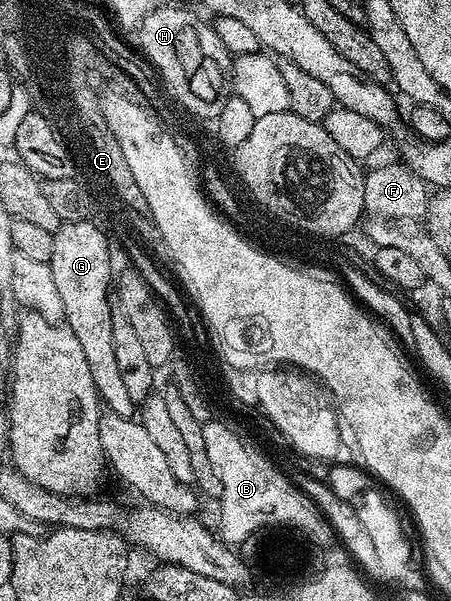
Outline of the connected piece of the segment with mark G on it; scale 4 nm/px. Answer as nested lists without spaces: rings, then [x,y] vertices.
[[[93,221],[85,222],[64,222],[56,233],[54,233],[54,243],[52,244],[52,260],[50,271],[52,280],[56,280],[56,288],[60,291],[60,300],[64,303],[64,312],[66,317],[64,325],[69,328],[80,340],[80,349],[88,359],[88,368],[92,372],[92,384],[96,384],[101,405],[107,411],[125,418],[134,418],[136,414],[136,404],[132,400],[131,394],[127,391],[124,380],[120,376],[118,365],[116,365],[116,352],[112,345],[112,324],[114,323],[115,311],[110,311],[110,302],[112,306],[112,274],[110,278],[110,244],[111,239],[107,231],[102,230]]]

